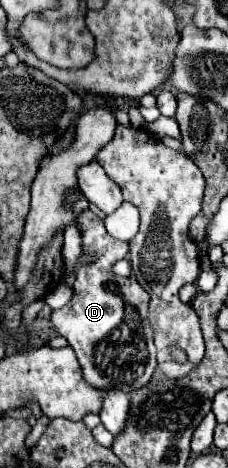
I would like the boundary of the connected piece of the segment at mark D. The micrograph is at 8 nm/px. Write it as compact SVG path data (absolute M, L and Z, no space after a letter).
M85 210L79 216L79 230L83 236L83 252L91 256L91 262L79 266L73 284L73 298L61 310L51 314L51 324L75 350L87 384L101 390L121 390L129 394L145 388L157 366L157 350L147 318L149 294L141 288L137 278L123 278L111 272L113 262L124 259L129 252L129 244L117 242L109 236L103 220L91 210Z

